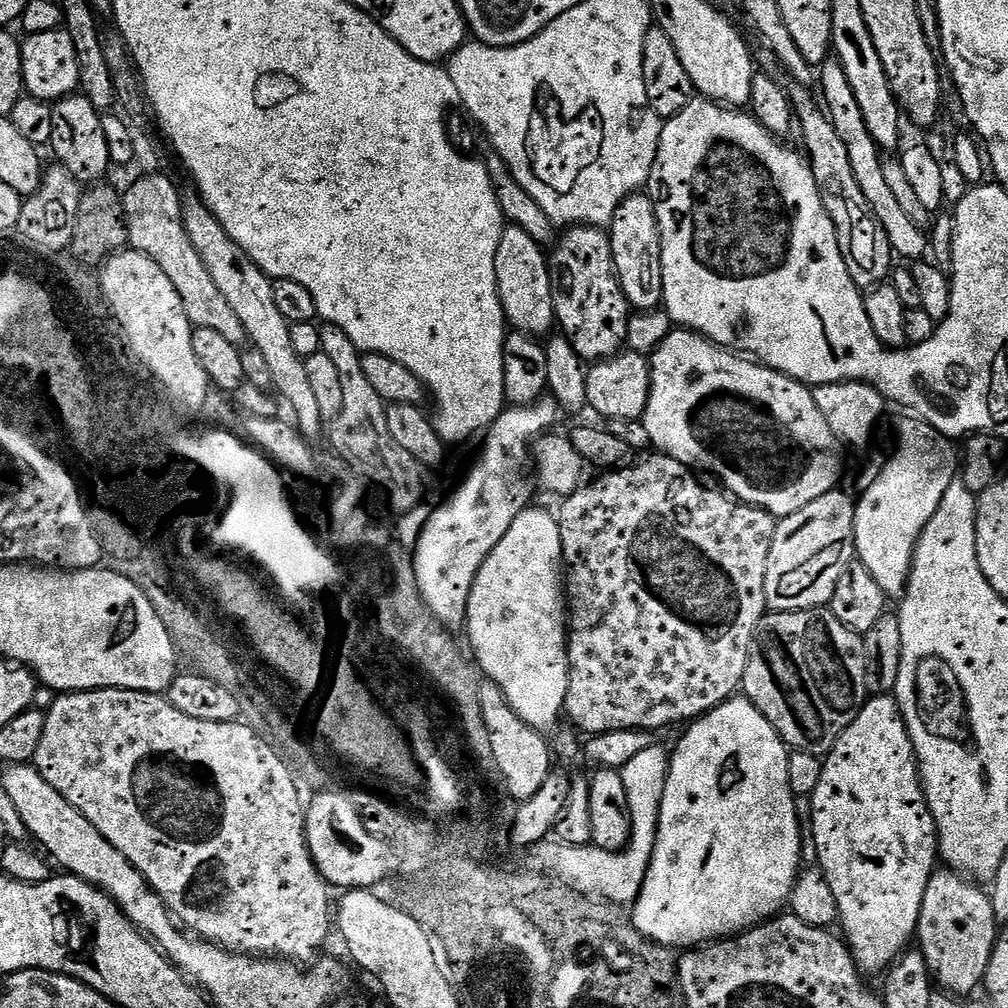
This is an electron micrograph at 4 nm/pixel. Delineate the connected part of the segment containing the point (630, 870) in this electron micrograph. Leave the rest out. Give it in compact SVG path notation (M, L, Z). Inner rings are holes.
M663 746L647 748L637 754L622 770L626 794L630 802L632 815L632 841L622 852L607 852L595 846L583 844L561 844L559 842L541 842L531 849L533 869L543 875L571 886L579 895L599 898L609 905L632 906L640 896L644 885L644 875L652 861L652 851L658 834L658 818L662 806L662 794L666 790L668 777L669 749ZM577 856L584 865L579 868L572 861Z

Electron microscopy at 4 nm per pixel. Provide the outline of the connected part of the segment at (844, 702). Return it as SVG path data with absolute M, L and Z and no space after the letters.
M830 610L806 612L769 611L756 627L756 639L746 666L743 695L774 726L785 745L792 750L806 750L821 758L827 757L838 738L852 725L870 698L866 686L866 650L861 633L838 622Z

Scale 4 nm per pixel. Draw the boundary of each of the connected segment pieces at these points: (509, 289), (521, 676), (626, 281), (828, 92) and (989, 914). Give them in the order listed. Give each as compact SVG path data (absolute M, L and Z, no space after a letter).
M515 226L505 227L502 238L498 242L496 285L504 307L505 321L515 331L544 338L557 327L556 307L552 301L550 260L545 249L538 242L534 242L534 238L526 234L526 230Z
M529 506L518 514L518 518L514 518L514 526L506 530L502 542L498 542L486 562L482 562L470 590L466 633L472 643L471 655L480 672L496 683L506 702L510 702L514 712L524 722L536 732L548 734L564 716L570 616L566 611L566 588L562 583L564 551L560 541L560 521L553 513L551 516L546 509L536 507Z
M633 194L621 202L607 229L616 267L616 277L620 289L628 299L629 309L649 312L659 309L664 303L664 283L662 282L662 242L660 227L656 217L656 206L651 195Z
M828 62L819 69L818 84L824 91L822 104L832 121L834 130L838 130L838 138L846 145L846 154L850 154L850 166L854 169L854 178L858 178L858 186L862 186L862 194L866 194L866 202L870 202L870 210L874 210L874 218L888 232L890 246L897 257L905 256L905 261L915 262L925 255L930 248L930 236L925 229L914 222L910 222L908 215L902 210L901 204L896 201L890 186L886 183L886 174L882 174L882 151L874 138L867 132L865 119L862 118L861 107L854 98L854 91L846 78L846 71L837 62Z
M933 872L922 898L922 910L916 927L918 951L926 958L933 981L943 991L961 998L983 985L986 966L990 966L990 954L998 935L991 895L980 888L983 887L979 883L958 872Z

